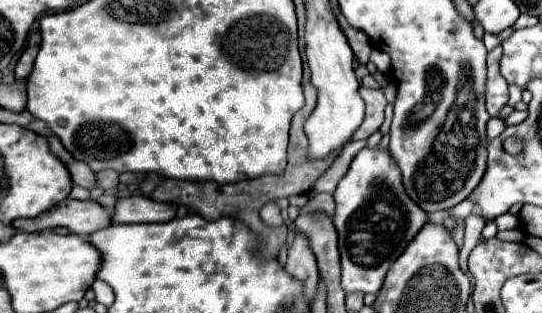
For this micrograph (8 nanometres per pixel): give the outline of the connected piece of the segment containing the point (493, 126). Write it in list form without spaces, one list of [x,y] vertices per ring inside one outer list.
[[[495,117],[495,119],[489,119],[489,123],[487,123],[487,137],[489,137],[489,141],[491,139],[495,139],[497,135],[501,135],[503,131],[505,131],[505,119],[503,117]]]

